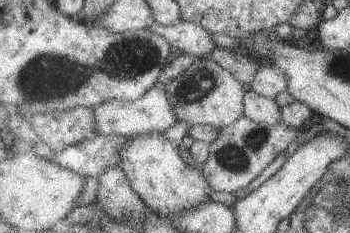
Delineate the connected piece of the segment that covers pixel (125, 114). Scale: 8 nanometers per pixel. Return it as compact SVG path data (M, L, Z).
M160 81L136 101L114 98L94 106L93 110L95 111L97 132L105 136L128 136L132 138L148 132L164 133L166 129L170 129L179 121L175 107L167 94L167 84Z

